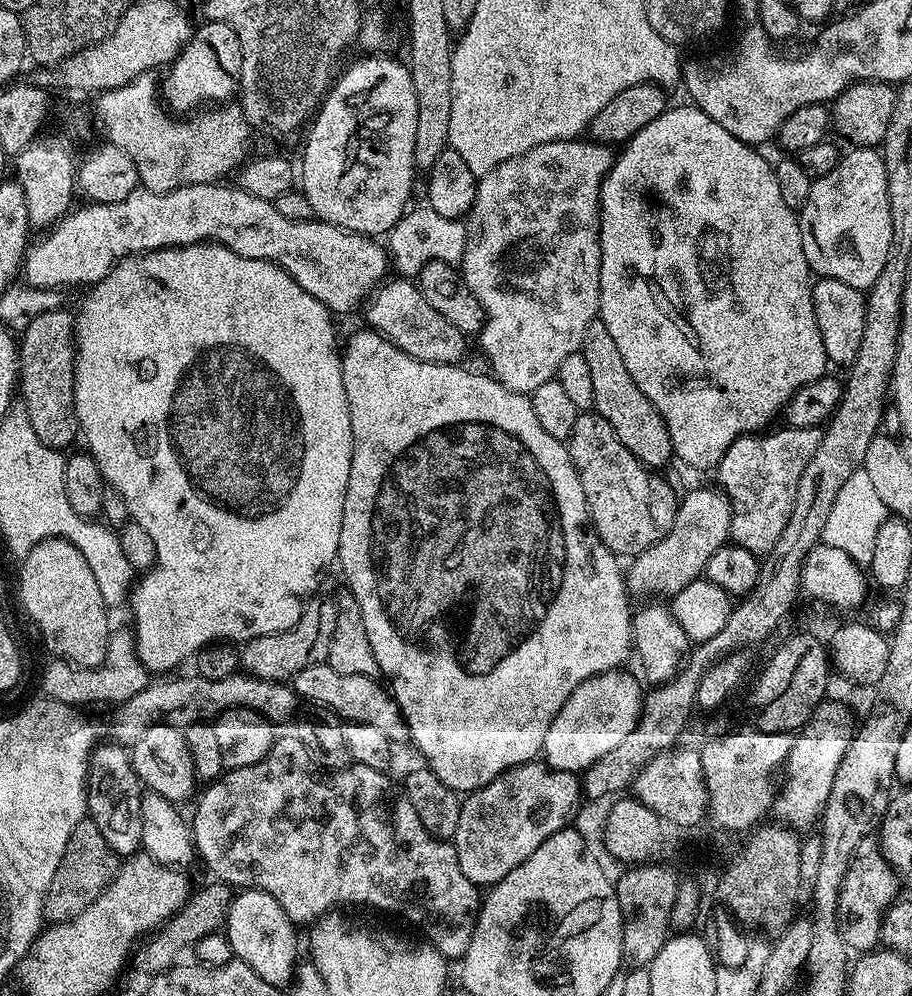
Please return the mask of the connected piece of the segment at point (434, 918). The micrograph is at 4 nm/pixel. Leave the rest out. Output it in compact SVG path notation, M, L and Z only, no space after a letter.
M281 735L272 744L272 749L254 766L245 768L230 768L221 775L220 779L213 780L207 785L204 793L199 793L200 801L196 809L190 815L190 827L192 830L192 842L195 855L201 860L215 879L221 884L227 884L236 890L253 888L262 890L286 910L286 918L290 918L297 926L311 926L322 916L327 916L333 911L335 904L365 904L368 908L377 908L380 912L393 912L396 916L405 916L412 924L417 924L425 932L427 943L444 955L449 962L459 961L466 954L470 946L470 938L474 938L474 926L476 916L480 913L482 903L481 889L466 874L462 874L462 866L458 866L458 854L455 843L440 840L432 836L418 822L418 814L414 814L414 806L410 806L407 796L404 795L401 785L391 780L391 775L370 770L370 766L352 764L349 767L336 771L321 770L319 767L310 766L308 751L302 746L302 742L295 735Z

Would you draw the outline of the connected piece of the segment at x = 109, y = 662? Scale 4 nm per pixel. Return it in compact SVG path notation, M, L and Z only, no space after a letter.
M113 631L108 638L106 658L97 668L78 668L59 658L44 672L43 695L49 700L63 704L84 706L80 704L112 704L119 706L124 701L134 698L150 683L150 673L136 653L136 638L131 631Z

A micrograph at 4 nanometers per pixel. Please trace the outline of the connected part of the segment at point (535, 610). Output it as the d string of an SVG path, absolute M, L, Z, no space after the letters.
M371 330L356 332L348 340L348 345L343 345L340 365L342 366L342 382L346 390L346 402L350 406L350 430L352 431L352 457L350 458L350 482L346 486L346 502L342 510L342 530L338 534L338 550L336 560L348 579L347 591L354 594L358 606L362 606L362 622L366 622L366 635L370 638L370 650L374 650L374 658L378 662L381 673L392 683L390 695L400 707L400 713L404 715L404 721L408 724L408 735L411 743L416 743L418 751L424 755L423 763L446 786L450 786L455 792L467 794L476 792L483 784L489 784L494 778L501 776L506 770L517 768L520 764L533 763L543 753L546 742L546 732L550 728L555 716L563 708L563 704L571 696L571 692L579 686L583 680L590 679L601 672L611 672L624 666L630 660L632 646L632 612L628 608L628 592L626 589L626 576L622 571L621 561L615 552L600 541L596 529L590 526L588 519L588 507L586 506L586 494L582 494L582 482L578 478L576 468L572 465L572 459L567 447L561 441L550 438L542 425L538 423L538 417L534 415L534 406L531 399L523 392L512 392L507 386L491 375L479 376L476 372L467 372L455 364L431 364L410 358L398 346L394 346L384 336Z

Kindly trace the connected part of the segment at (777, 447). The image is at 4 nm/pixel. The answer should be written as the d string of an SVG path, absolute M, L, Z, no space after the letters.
M780 426L777 432L772 431L740 436L725 450L714 469L715 483L732 501L731 543L750 550L757 558L771 552L782 530L786 530L798 478L802 478L806 462L810 462L814 450L818 450L821 433L819 427Z

